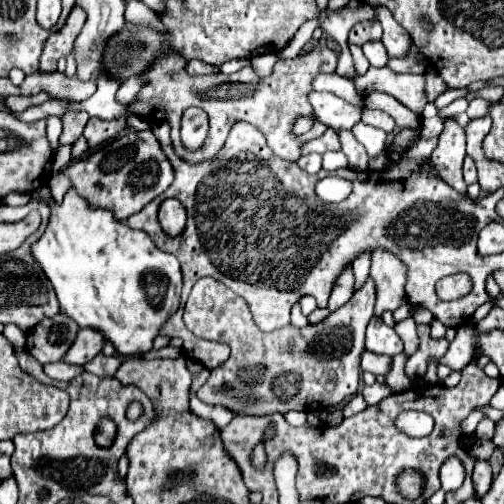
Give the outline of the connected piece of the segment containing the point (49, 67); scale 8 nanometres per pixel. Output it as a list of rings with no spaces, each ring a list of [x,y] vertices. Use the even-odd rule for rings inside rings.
[[[75,6],[61,30],[53,32],[49,36],[49,40],[45,42],[45,50],[41,56],[41,72],[55,72],[57,70],[57,60],[71,52],[73,42],[79,36],[84,23],[85,10]]]

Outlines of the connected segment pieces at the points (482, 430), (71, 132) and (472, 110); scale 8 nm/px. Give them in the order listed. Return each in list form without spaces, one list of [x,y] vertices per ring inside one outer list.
[[[483,418],[475,430],[475,436],[481,440],[491,440],[493,438],[493,430],[495,430],[495,422],[489,418]]]
[[[67,110],[63,116],[61,116],[61,122],[63,122],[63,136],[61,136],[61,144],[73,144],[81,134],[83,134],[83,128],[89,120],[89,114],[85,110]]]
[[[475,98],[469,102],[469,108],[467,108],[467,116],[473,120],[473,118],[481,118],[487,114],[487,106],[489,102],[483,100],[483,98]]]

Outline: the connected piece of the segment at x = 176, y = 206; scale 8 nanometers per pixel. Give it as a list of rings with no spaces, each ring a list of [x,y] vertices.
[[[165,200],[159,208],[159,222],[161,222],[161,228],[169,234],[169,236],[177,236],[183,232],[185,228],[185,208],[179,200]]]

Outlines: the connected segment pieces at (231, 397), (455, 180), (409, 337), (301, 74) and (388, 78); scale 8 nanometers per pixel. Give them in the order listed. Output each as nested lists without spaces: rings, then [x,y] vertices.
[[[201,278],[195,282],[191,288],[189,300],[185,304],[183,320],[185,326],[200,338],[213,342],[227,344],[231,348],[229,362],[223,366],[211,370],[211,376],[205,384],[213,384],[209,388],[209,404],[221,404],[229,408],[233,414],[249,414],[249,416],[267,416],[267,414],[287,414],[289,410],[329,410],[345,402],[357,392],[359,386],[359,356],[365,350],[365,328],[369,318],[373,316],[373,306],[375,306],[375,288],[373,288],[373,278],[367,278],[365,284],[353,294],[353,298],[335,310],[329,318],[325,318],[321,324],[315,326],[305,326],[297,330],[295,326],[285,326],[277,332],[263,332],[255,326],[249,304],[237,296],[233,290],[229,290],[223,282],[217,282],[215,278]]]
[[[455,118],[445,120],[445,128],[439,136],[439,144],[431,154],[433,174],[437,174],[443,182],[447,182],[457,192],[465,194],[463,180],[463,158],[465,158],[465,130],[457,124]]]
[[[407,318],[401,322],[396,323],[394,327],[395,332],[405,342],[405,352],[407,356],[411,356],[417,350],[417,332],[415,332],[415,320]]]
[[[313,48],[307,54],[301,54],[293,60],[277,60],[271,76],[257,76],[257,72],[251,66],[241,68],[235,74],[213,74],[213,76],[189,76],[185,72],[185,60],[181,56],[167,54],[161,60],[157,60],[149,70],[147,78],[149,84],[139,92],[137,100],[129,106],[129,114],[143,116],[147,120],[169,120],[171,122],[171,138],[173,144],[181,146],[179,142],[179,128],[181,128],[181,116],[189,106],[197,106],[207,112],[209,116],[209,134],[199,150],[183,150],[181,154],[189,162],[201,162],[213,158],[213,154],[205,152],[219,152],[223,146],[231,124],[237,120],[249,122],[257,126],[265,138],[269,148],[283,160],[299,160],[301,148],[319,136],[325,134],[327,126],[315,124],[311,132],[303,136],[295,136],[293,122],[297,116],[311,116],[313,106],[309,104],[309,94],[313,92],[313,80],[317,74],[333,74],[337,70],[337,52],[331,48]]]
[[[369,68],[367,74],[355,80],[355,88],[361,96],[367,96],[373,90],[381,90],[401,100],[407,108],[411,108],[417,116],[423,112],[427,104],[425,96],[425,76],[423,74],[393,74],[393,70],[385,68]]]

